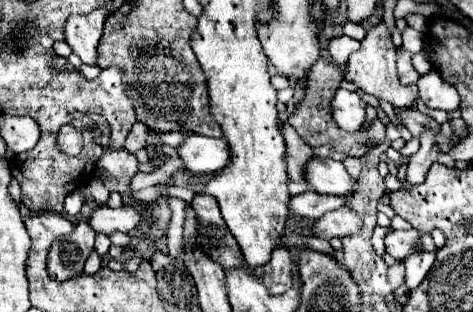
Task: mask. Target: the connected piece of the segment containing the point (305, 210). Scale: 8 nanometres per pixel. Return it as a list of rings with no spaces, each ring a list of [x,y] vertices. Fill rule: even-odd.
[[[306,191],[302,195],[292,197],[288,207],[290,207],[290,213],[294,213],[294,215],[298,215],[302,219],[316,221],[324,213],[346,205],[346,201],[348,201],[346,195],[320,195],[316,191]]]

